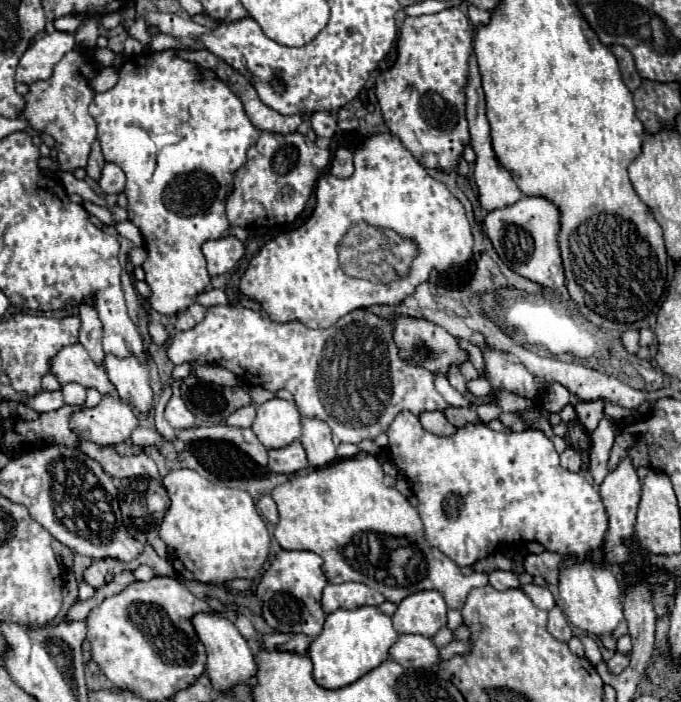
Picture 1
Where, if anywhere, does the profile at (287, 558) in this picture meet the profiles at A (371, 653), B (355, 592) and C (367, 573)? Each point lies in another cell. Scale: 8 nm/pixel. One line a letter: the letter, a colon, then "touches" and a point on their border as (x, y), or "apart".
A: touches (322, 628)
B: touches (320, 600)
C: touches (316, 553)

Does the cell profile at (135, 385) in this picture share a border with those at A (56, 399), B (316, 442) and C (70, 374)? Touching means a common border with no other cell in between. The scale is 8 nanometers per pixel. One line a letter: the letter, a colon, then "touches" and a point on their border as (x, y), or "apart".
A: apart
B: apart
C: touches (108, 378)

